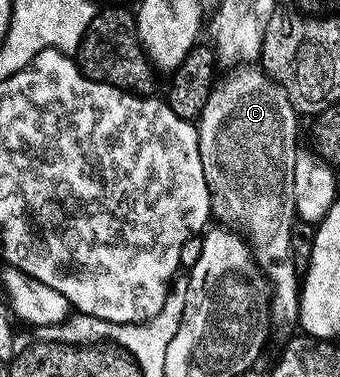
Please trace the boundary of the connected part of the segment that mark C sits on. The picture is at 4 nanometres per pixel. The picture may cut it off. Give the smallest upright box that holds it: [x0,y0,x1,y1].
[199,67,301,324]

